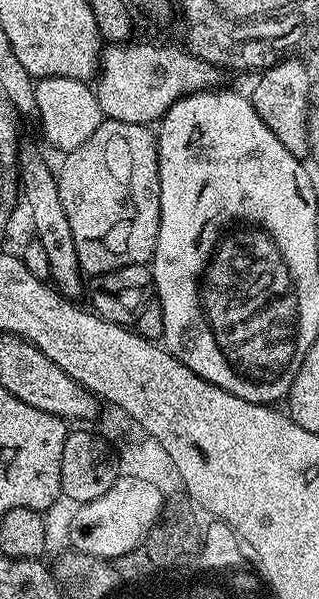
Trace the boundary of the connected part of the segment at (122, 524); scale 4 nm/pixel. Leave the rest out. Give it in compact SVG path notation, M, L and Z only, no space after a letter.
M119 476L100 500L77 507L76 522L80 530L70 534L79 553L87 556L120 557L144 541L163 514L164 495L154 485L137 478Z

